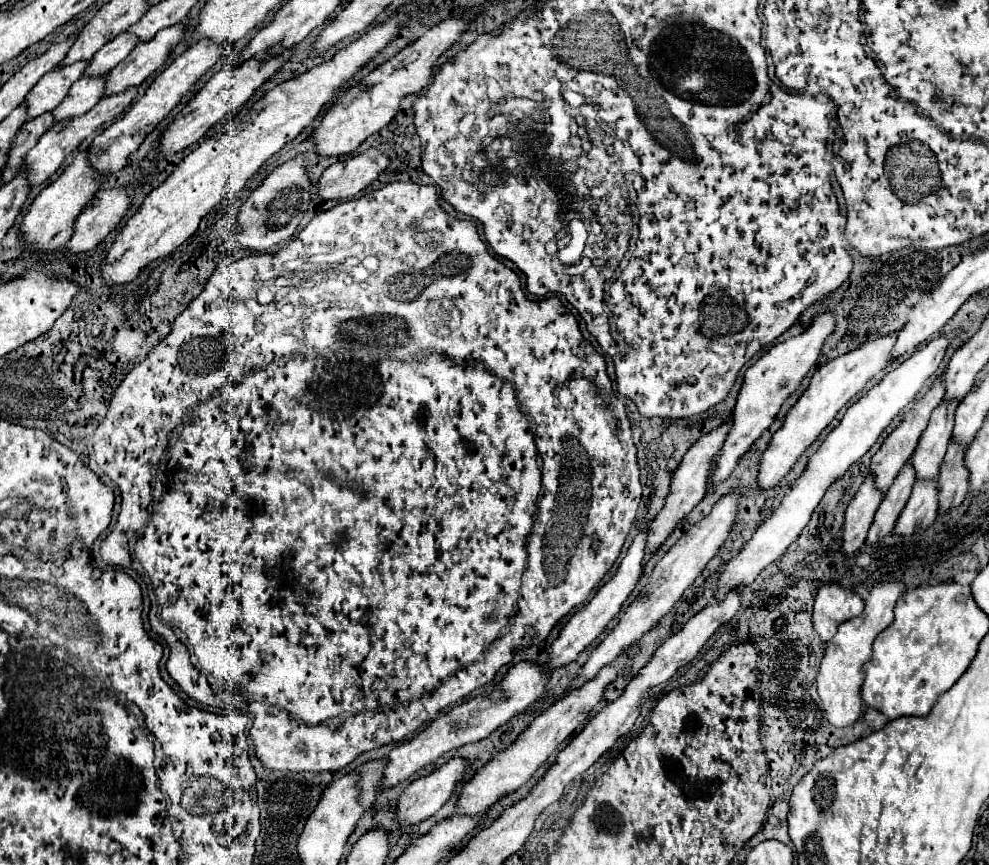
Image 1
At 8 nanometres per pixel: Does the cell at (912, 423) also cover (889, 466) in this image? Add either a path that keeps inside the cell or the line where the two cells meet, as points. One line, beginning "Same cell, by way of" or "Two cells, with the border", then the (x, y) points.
Same cell, by way of (907, 446)

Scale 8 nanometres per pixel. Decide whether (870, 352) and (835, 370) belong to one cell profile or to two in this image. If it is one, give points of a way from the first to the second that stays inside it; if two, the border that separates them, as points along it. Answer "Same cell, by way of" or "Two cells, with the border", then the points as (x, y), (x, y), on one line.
Same cell, by way of (841, 363)

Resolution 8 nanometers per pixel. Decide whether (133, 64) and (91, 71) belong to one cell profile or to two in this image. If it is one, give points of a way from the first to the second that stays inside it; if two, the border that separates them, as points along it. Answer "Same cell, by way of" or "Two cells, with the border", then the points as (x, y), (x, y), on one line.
Two cells, with the border (105, 75), (108, 74), (108, 71), (114, 69), (120, 61), (126, 59), (134, 50), (134, 47), (140, 43)

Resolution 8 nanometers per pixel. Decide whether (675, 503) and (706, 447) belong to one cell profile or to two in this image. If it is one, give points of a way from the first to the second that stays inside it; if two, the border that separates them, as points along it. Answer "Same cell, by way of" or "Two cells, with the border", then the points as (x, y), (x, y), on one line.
Same cell, by way of (686, 476)

